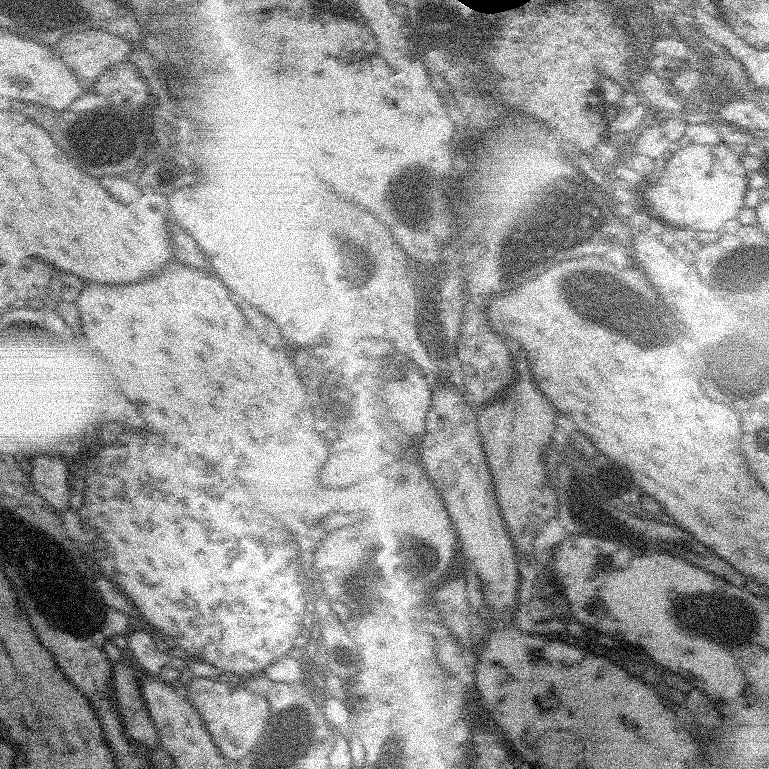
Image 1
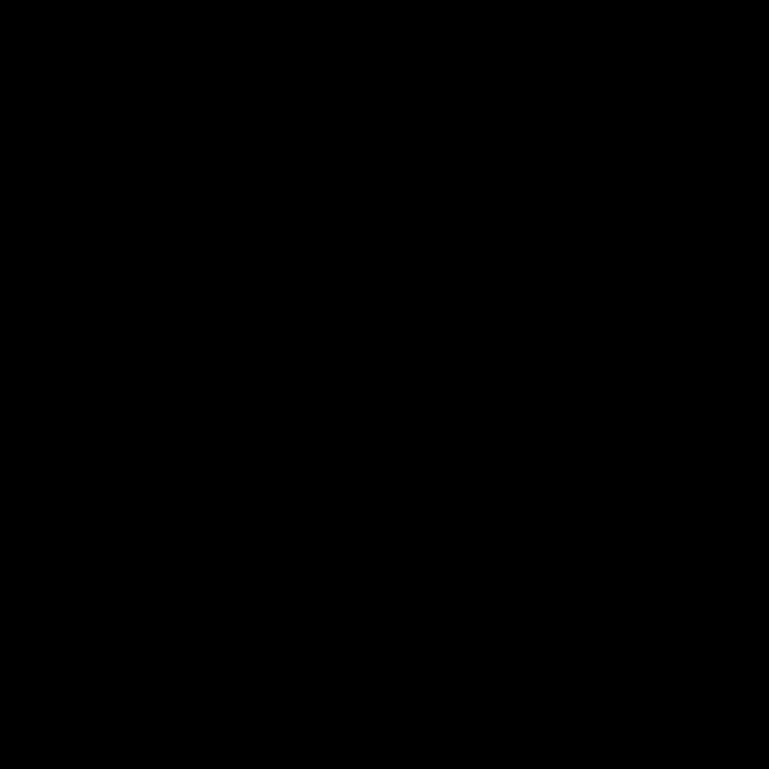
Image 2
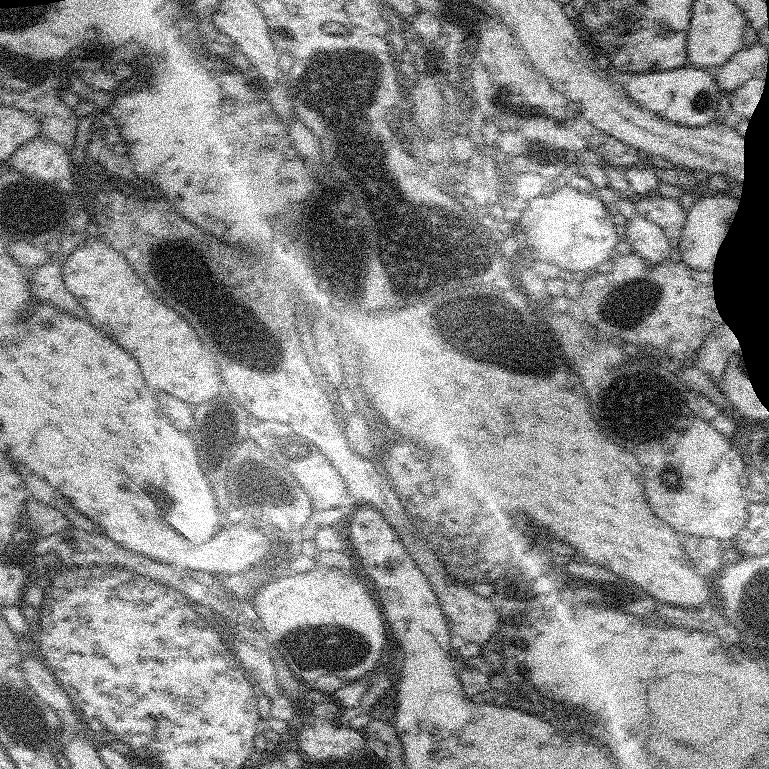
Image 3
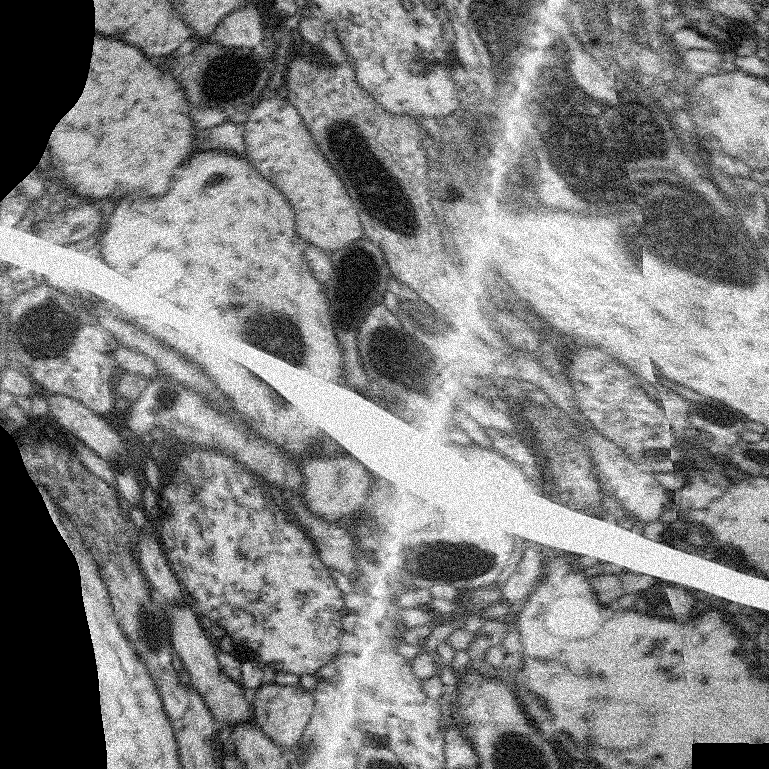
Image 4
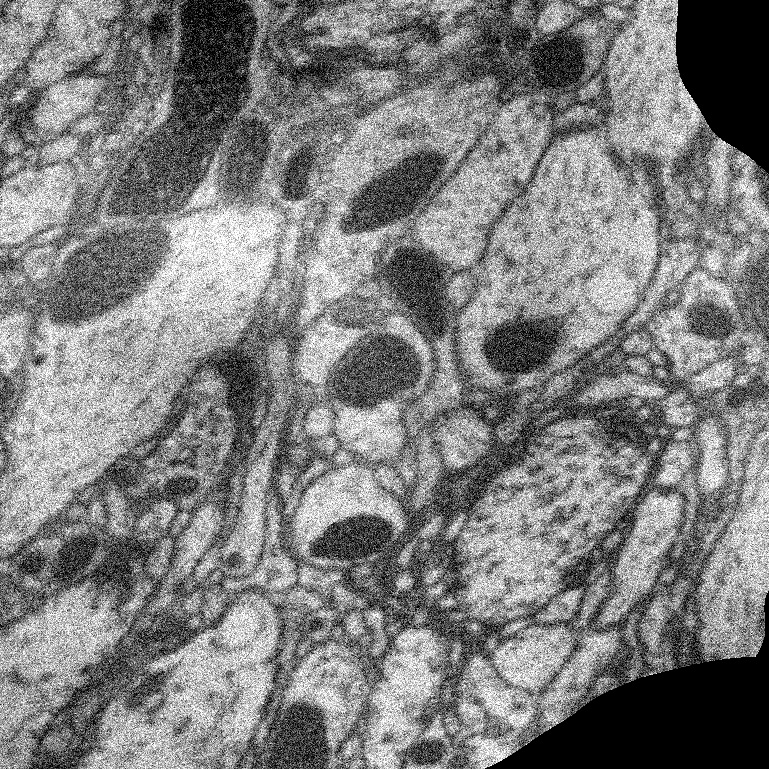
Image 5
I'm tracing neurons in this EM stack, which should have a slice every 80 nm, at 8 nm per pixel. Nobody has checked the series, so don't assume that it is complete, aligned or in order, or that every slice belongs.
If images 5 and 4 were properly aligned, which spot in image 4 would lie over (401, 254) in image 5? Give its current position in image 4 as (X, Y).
(367, 247)

